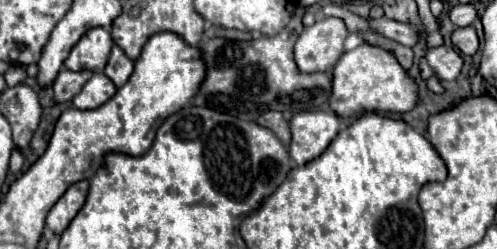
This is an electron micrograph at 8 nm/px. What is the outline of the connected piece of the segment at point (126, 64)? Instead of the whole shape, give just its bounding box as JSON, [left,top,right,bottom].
[104,46,134,88]

